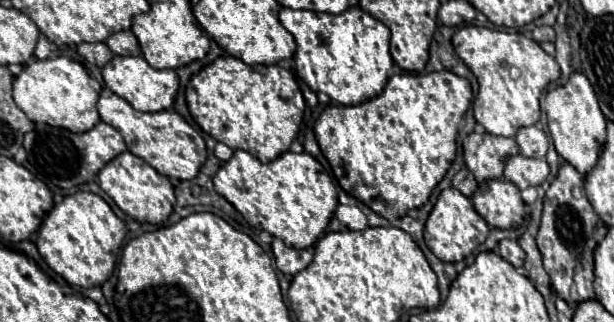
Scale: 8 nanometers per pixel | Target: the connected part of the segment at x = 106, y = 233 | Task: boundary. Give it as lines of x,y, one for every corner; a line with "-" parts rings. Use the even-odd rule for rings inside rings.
79,191
65,197
63,203
55,205
45,217
39,227
37,249
45,263
67,283
79,287
97,287
113,275
125,235
125,223
111,211
105,199
95,193

